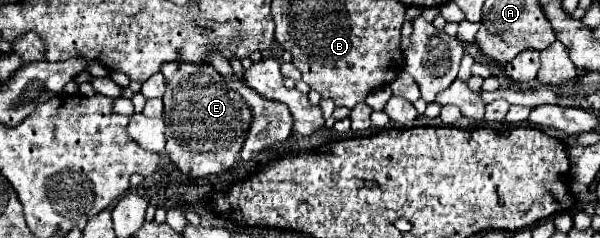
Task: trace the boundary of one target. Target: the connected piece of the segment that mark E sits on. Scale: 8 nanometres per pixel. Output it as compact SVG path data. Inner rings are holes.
M170 61L162 63L160 71L166 77L164 119L168 157L182 173L192 177L206 177L232 169L252 119L244 99L228 87L224 77L210 63Z

